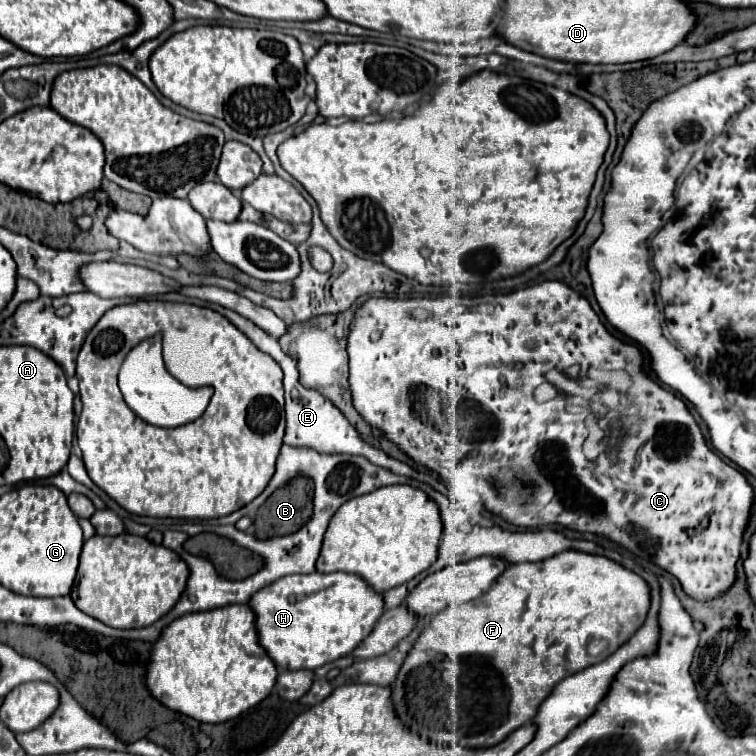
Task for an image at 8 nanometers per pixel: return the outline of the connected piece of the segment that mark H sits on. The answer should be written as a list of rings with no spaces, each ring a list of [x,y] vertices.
[[[311,572],[311,574],[291,574],[275,584],[269,584],[267,588],[259,590],[249,606],[253,608],[257,616],[257,628],[259,628],[259,642],[271,656],[271,660],[277,664],[279,672],[283,670],[317,670],[325,666],[327,662],[333,662],[341,656],[351,654],[367,634],[375,628],[375,620],[381,618],[385,612],[385,600],[383,596],[367,586],[367,582],[349,572],[331,572],[331,574],[321,574],[321,572]]]

